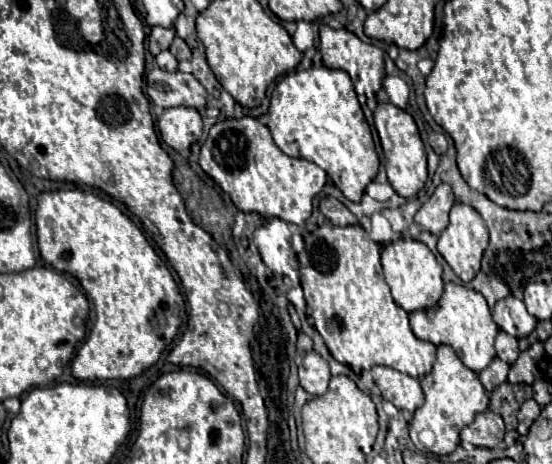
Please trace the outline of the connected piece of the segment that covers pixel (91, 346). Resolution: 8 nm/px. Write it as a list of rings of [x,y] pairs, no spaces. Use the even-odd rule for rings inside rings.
[[[61,188],[43,190],[37,194],[35,226],[41,258],[55,270],[75,276],[81,282],[85,294],[95,304],[95,324],[73,360],[73,376],[79,380],[133,378],[155,364],[161,352],[173,342],[181,326],[181,316],[177,312],[179,288],[165,262],[159,260],[143,232],[131,222],[131,218],[125,216],[119,206],[93,194],[91,190]]]

